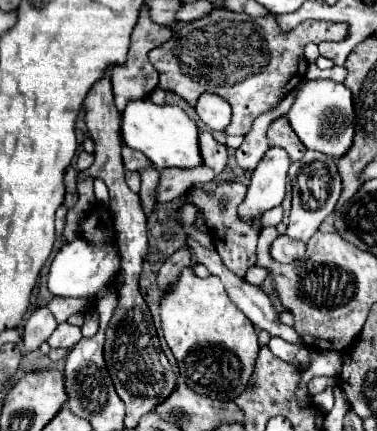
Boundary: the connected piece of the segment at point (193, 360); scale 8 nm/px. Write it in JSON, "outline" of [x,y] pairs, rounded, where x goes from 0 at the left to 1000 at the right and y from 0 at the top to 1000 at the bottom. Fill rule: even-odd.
{"outline":[[[512,622],[485,626],[464,668],[427,687],[427,756],[438,794],[469,831],[469,891],[496,891],[512,910],[528,910],[565,928],[623,928],[650,905],[676,854],[676,826],[687,821],[682,770],[666,742],[607,696],[597,664],[576,640],[523,645],[512,636]]]}

